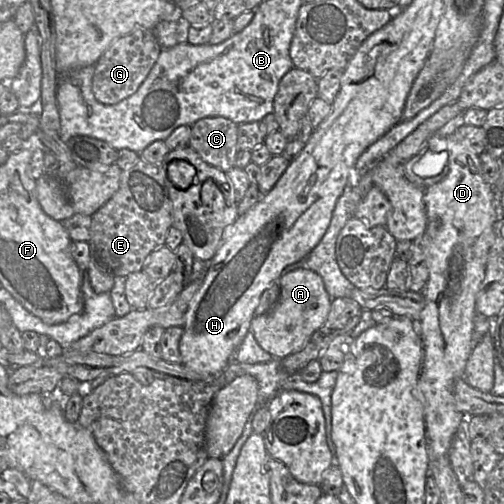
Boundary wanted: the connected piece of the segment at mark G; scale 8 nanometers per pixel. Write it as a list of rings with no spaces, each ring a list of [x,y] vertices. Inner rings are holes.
[[[136,28],[116,39],[95,64],[92,90],[102,104],[113,105],[133,95],[155,65],[162,48],[153,31]]]

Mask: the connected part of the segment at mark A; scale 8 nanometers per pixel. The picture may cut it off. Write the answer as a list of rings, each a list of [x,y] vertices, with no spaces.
[[[306,267],[283,274],[279,284],[280,296],[276,304],[267,313],[254,316],[250,323],[250,330],[258,344],[276,359],[304,348],[313,333],[324,324],[331,303],[322,278]]]

